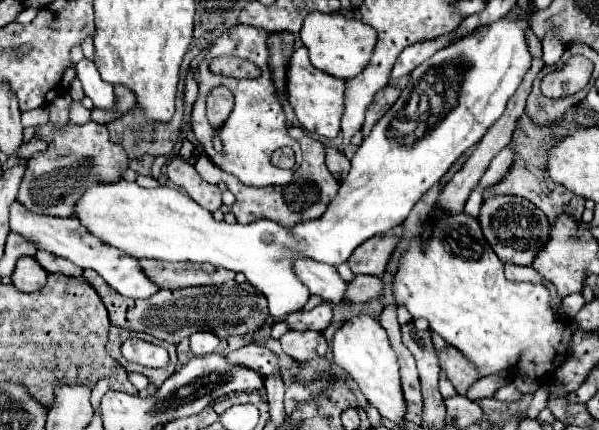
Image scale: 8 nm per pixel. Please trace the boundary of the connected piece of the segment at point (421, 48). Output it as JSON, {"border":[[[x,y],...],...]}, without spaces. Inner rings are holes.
{"border":[[[446,34],[446,36],[436,38],[436,40],[432,40],[432,42],[408,46],[408,48],[398,56],[398,60],[396,60],[396,66],[394,66],[394,70],[392,70],[392,80],[410,74],[416,66],[420,66],[424,60],[428,60],[436,50],[444,48],[444,46],[446,46],[446,40],[450,40],[450,36],[452,36],[452,34]]]}

